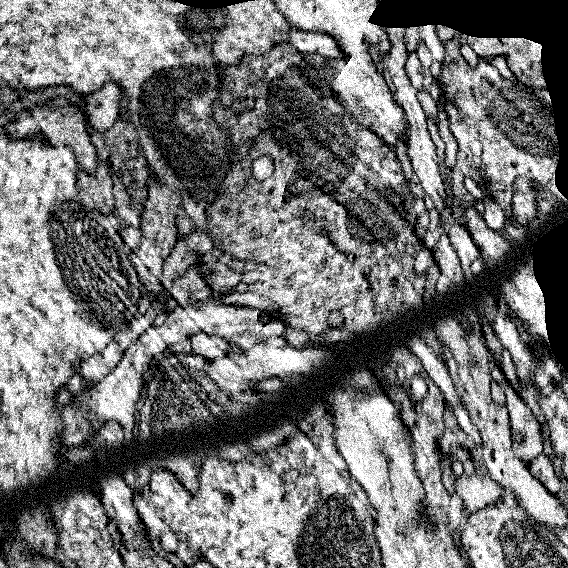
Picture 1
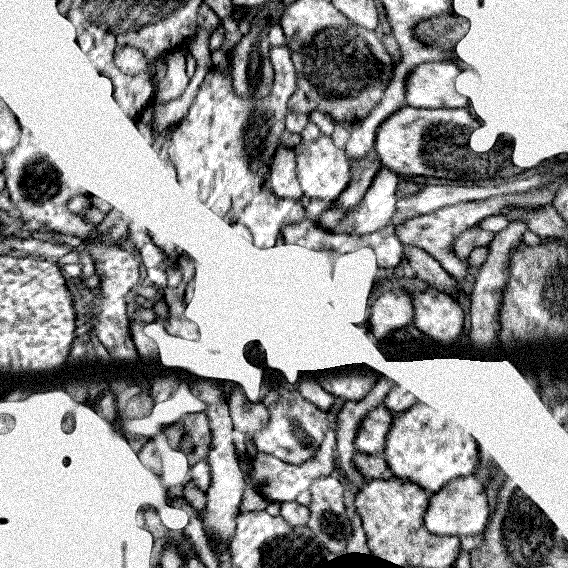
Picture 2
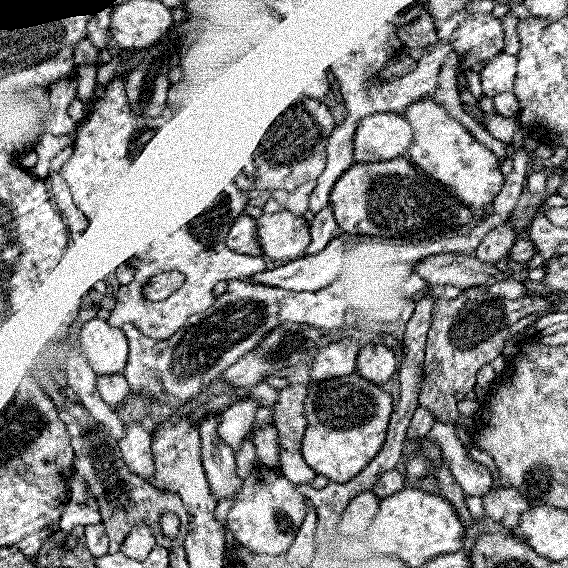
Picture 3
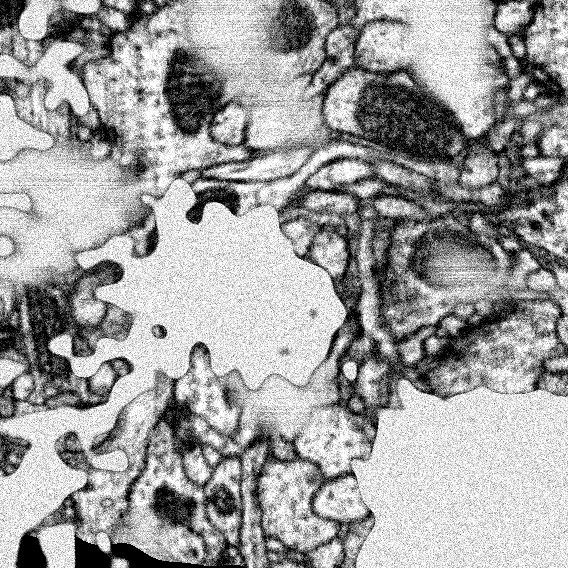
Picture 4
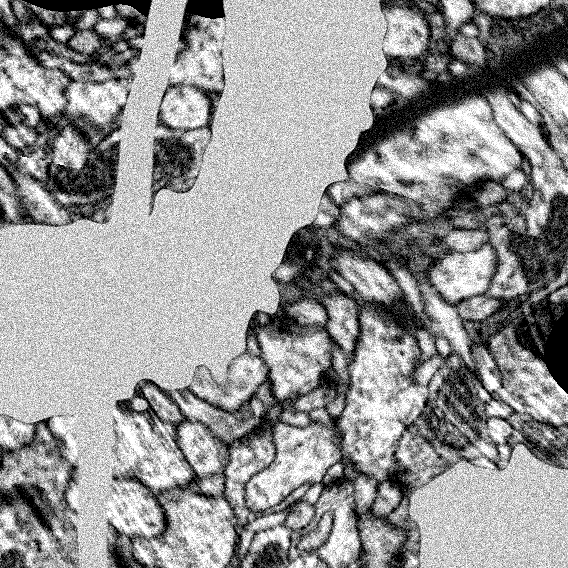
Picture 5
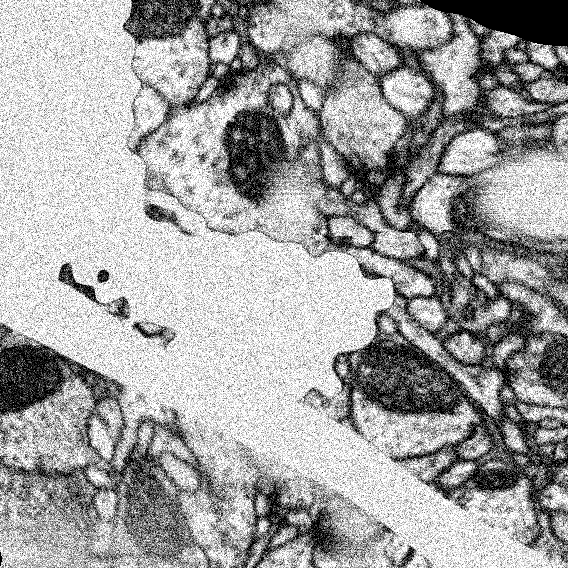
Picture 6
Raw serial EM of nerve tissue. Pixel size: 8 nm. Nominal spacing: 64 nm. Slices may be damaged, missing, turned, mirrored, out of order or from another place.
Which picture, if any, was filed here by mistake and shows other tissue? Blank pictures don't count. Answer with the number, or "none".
1

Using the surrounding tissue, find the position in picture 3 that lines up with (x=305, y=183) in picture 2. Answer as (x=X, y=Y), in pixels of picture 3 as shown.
(x=261, y=244)

